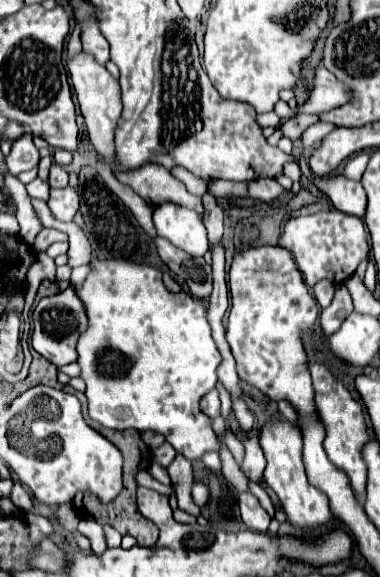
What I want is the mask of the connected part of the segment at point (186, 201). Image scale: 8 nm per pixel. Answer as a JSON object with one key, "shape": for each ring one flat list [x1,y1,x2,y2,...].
{"shape":[[158,164,142,166,142,170,134,170,134,174,118,174,118,180,142,196,150,208,156,208,160,202,174,202,202,214,200,196,192,196,180,180]]}

